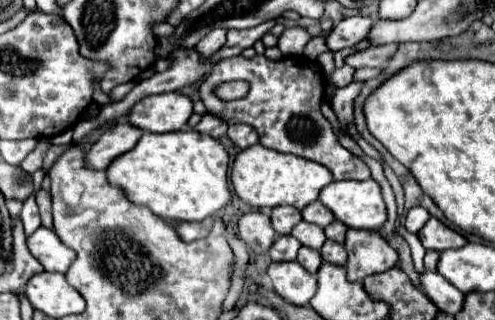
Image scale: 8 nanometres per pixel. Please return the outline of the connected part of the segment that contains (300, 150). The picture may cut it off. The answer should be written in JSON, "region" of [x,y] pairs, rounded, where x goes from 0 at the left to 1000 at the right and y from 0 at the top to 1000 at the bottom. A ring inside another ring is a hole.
{"region":[[[481,172],[473,184],[457,184],[432,203],[424,241],[416,241],[404,266],[404,303],[420,347],[436,366],[448,366],[461,391],[497,384],[513,397],[533,459],[642,503],[646,516],[671,534],[679,566],[747,559],[743,516],[683,447],[671,391],[646,347],[655,259],[659,253],[646,203],[638,191],[618,191],[614,178],[578,178],[566,191],[545,191],[533,172],[517,172],[513,184],[493,184],[489,172]],[[465,247],[501,253],[501,297],[477,316],[448,316],[444,303],[436,303],[432,278],[444,259],[461,259]]]}

